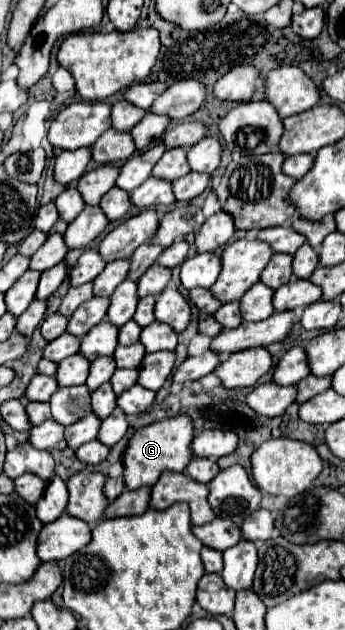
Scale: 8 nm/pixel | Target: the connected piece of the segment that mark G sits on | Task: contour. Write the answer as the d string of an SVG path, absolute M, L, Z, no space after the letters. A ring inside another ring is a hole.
M186 415L164 419L164 421L138 429L134 437L130 439L124 451L124 459L122 459L126 487L138 489L142 485L154 485L164 469L178 471L178 473L184 471L184 467L192 459L192 449L190 449L192 437L194 437L194 427L192 427L190 417Z

